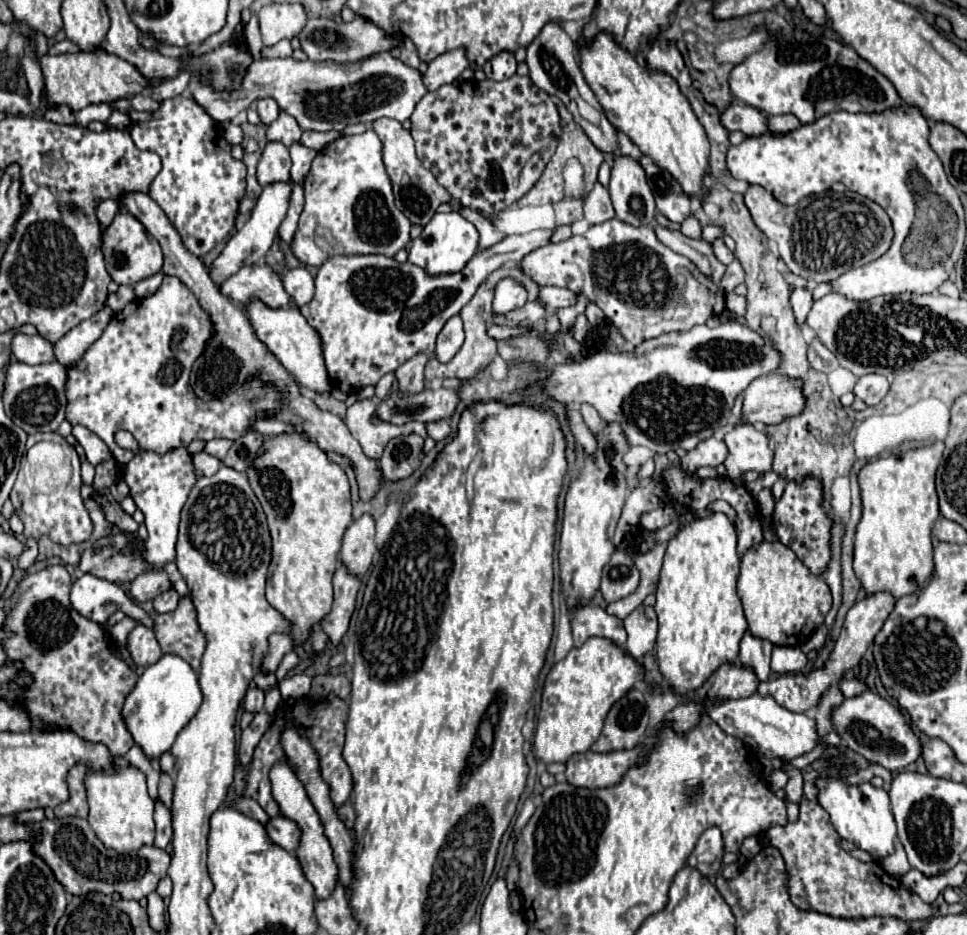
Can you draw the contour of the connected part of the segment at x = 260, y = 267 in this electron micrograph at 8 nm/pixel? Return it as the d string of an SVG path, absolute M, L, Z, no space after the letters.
M265 262L243 266L237 274L221 284L221 294L241 304L249 304L251 298L259 298L271 308L283 308L291 302L291 296L285 292L279 272L275 272Z

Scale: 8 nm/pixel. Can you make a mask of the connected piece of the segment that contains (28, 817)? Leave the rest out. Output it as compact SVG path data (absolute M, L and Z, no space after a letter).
M41 808L23 810L23 812L17 814L17 820L19 820L19 822L39 822L39 820L43 820L43 818L45 818L45 814L43 814Z

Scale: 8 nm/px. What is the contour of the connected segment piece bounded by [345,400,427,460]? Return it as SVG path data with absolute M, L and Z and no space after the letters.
M363 400L363 402L355 402L347 410L347 418L345 418L345 424L349 426L353 438L359 440L359 444L363 446L363 452L369 458L380 460L387 442L401 434L419 434L419 436L427 438L427 430L421 422L409 422L407 426L373 424L371 414L373 414L373 402Z

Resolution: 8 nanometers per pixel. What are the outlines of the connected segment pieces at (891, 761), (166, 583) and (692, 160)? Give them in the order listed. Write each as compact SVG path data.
M865 690L853 698L845 698L831 712L831 720L833 720L835 732L839 734L841 742L847 748L865 756L873 764L881 764L889 768L891 772L913 764L921 756L921 744L911 724L905 722L905 716L895 706L891 706L887 700L883 700L879 694L871 690Z
M151 570L131 582L131 596L137 602L145 602L145 600L157 598L159 594L163 594L171 588L173 588L173 584L163 570Z
M599 34L589 46L581 46L579 56L581 72L609 122L625 132L659 168L667 170L689 198L701 200L709 194L709 188L703 184L709 172L709 140L677 82L663 72L641 68L635 56L619 48L609 34Z

